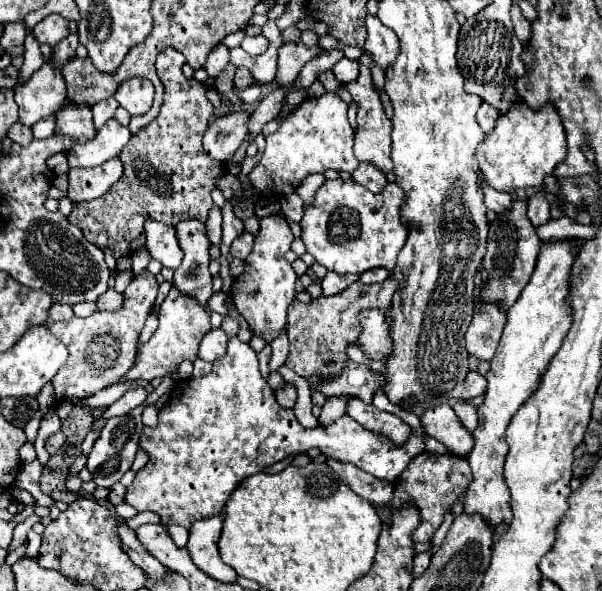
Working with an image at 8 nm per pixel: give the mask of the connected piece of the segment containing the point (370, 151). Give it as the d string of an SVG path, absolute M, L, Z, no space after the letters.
M361 64L361 72L359 78L347 84L347 90L351 92L353 100L359 104L359 112L357 112L357 132L355 132L355 156L359 162L369 162L375 164L381 172L389 174L391 172L391 120L385 116L383 104L379 100L379 96L373 92L373 82L371 82L371 72Z

